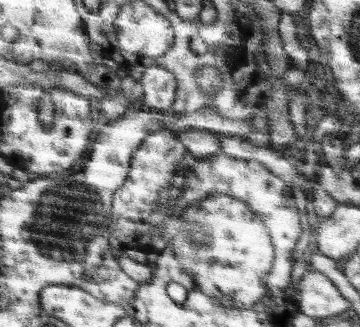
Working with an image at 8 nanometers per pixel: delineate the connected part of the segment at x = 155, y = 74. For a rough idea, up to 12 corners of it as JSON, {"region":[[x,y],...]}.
{"region":[[149,66],[141,76],[146,109],[167,112],[178,95],[172,70]]}

